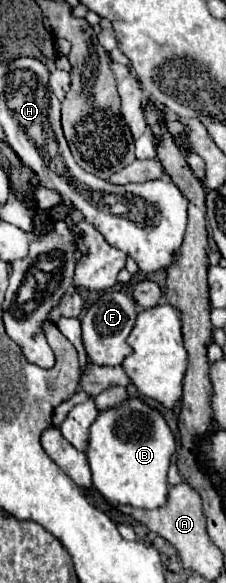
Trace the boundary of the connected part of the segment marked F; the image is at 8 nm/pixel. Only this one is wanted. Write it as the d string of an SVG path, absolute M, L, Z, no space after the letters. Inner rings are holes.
M105 291L97 303L93 303L85 319L81 321L83 327L83 345L87 355L93 359L95 365L107 365L107 367L117 367L123 363L127 355L133 353L133 349L127 345L129 331L133 329L133 323L137 319L137 303L133 301L131 295L123 291Z

